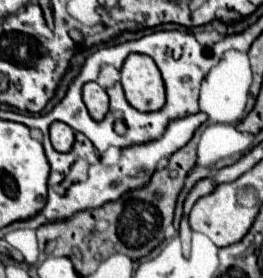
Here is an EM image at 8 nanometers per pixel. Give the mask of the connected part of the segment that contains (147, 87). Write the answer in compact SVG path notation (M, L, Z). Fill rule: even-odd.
M129 54L121 66L121 84L127 102L139 112L155 112L165 104L161 72L147 54Z

